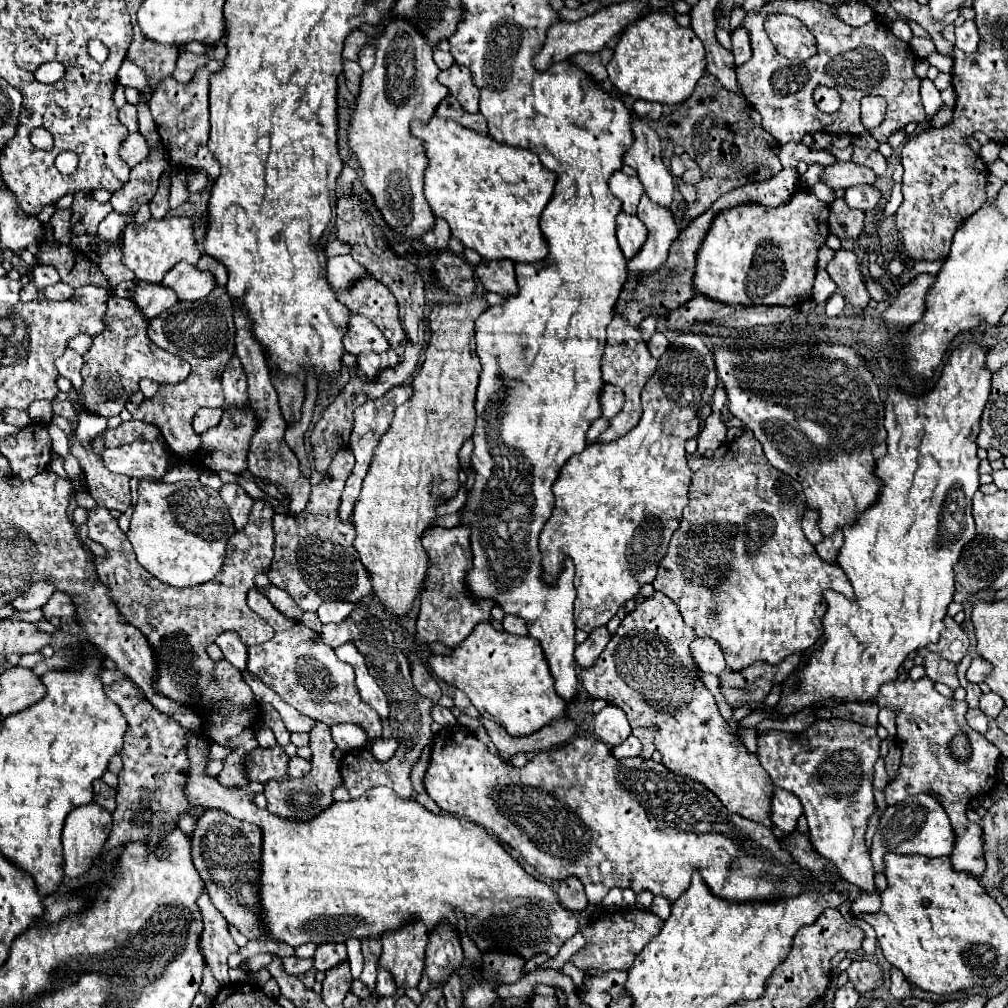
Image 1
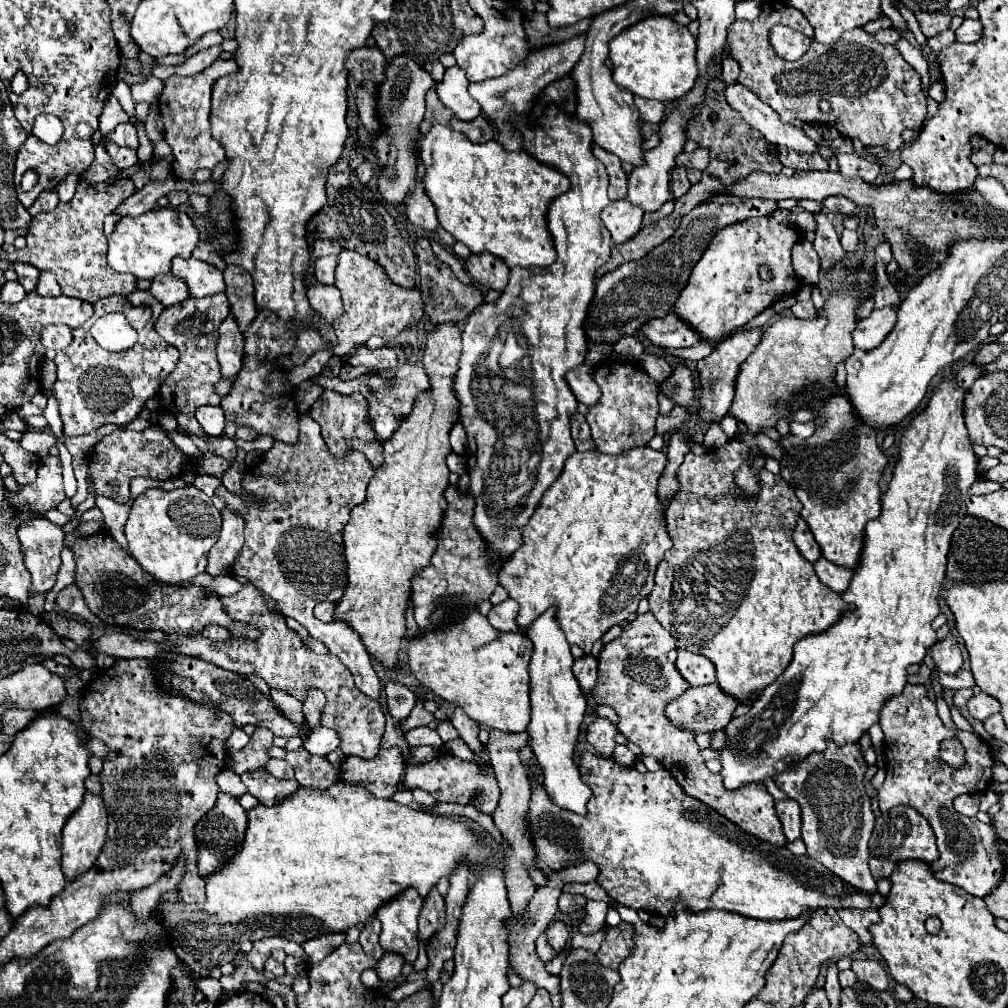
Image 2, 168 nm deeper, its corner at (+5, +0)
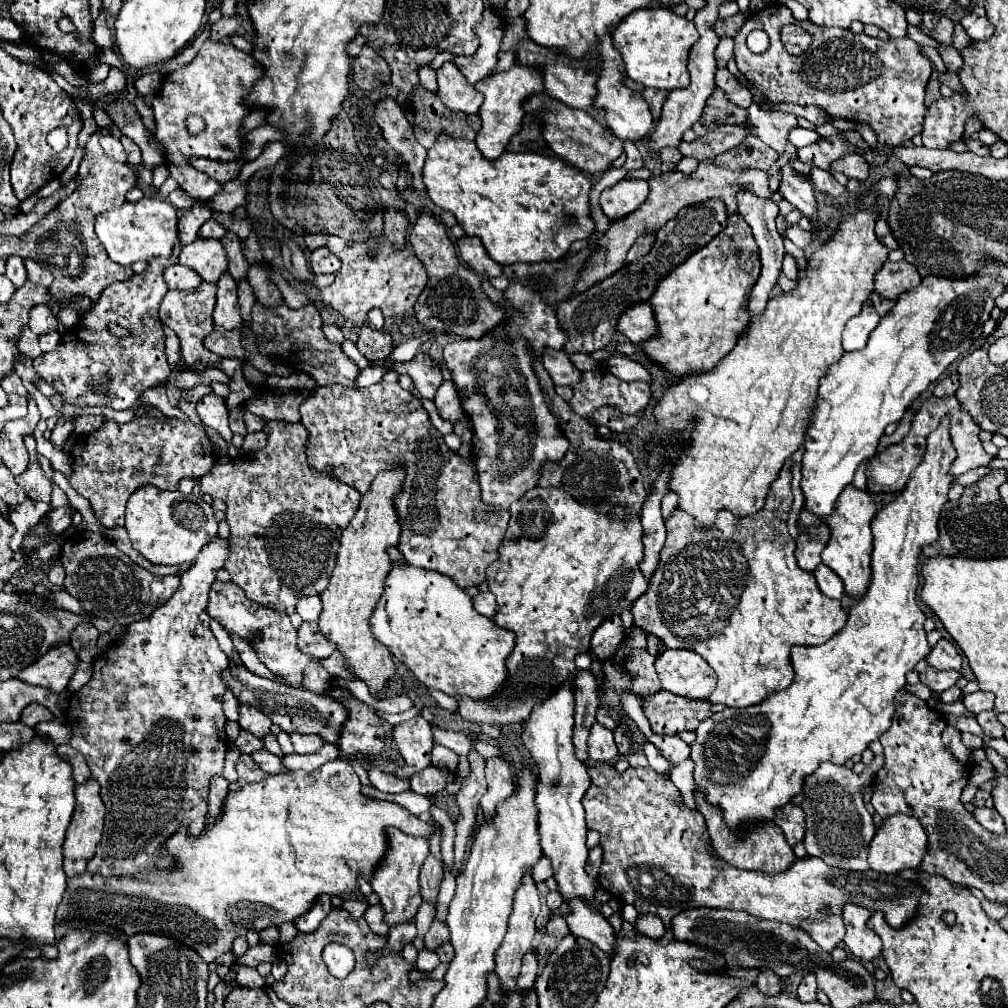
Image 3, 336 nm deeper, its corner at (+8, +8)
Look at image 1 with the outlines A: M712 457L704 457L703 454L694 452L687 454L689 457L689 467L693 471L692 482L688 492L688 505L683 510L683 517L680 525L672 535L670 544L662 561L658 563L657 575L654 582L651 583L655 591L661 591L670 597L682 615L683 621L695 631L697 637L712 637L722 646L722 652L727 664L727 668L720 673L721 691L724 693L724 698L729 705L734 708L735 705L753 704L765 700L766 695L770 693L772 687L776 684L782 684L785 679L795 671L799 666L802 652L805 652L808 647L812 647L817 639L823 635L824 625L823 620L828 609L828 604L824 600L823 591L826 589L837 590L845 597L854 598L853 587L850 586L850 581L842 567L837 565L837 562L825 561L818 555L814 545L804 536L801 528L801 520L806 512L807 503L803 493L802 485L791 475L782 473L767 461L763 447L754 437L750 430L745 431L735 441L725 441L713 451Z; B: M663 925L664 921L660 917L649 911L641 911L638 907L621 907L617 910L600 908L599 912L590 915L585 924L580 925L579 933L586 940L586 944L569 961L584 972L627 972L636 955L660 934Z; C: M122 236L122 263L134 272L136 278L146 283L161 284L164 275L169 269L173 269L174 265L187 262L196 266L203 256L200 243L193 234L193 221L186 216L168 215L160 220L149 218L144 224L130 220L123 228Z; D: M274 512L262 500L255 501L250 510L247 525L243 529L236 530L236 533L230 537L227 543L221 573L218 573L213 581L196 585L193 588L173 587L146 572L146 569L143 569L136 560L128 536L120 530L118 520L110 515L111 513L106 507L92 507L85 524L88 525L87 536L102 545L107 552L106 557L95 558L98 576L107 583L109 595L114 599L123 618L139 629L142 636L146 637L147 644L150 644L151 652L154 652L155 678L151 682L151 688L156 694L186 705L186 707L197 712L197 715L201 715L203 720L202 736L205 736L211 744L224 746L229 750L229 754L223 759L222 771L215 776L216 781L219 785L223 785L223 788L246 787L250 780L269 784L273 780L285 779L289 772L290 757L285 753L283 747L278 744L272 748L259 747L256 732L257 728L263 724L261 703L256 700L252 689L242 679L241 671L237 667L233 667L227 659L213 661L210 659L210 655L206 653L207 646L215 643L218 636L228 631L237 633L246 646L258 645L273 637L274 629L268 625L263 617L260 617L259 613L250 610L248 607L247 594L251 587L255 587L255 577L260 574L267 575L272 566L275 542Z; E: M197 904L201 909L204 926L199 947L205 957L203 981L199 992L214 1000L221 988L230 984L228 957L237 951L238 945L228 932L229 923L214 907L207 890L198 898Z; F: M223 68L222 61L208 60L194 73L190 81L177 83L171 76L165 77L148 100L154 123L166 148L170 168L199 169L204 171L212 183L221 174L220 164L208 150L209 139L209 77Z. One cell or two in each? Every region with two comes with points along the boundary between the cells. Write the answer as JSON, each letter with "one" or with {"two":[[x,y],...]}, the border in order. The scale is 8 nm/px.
{"A":{"two":[[801,653],[792,652],[776,664],[758,659],[738,671],[727,668]]},"B":"one","C":"one","D":{"two":[[258,747],[252,751],[247,761],[247,775],[250,779]]},"E":{"two":[[205,964],[213,974],[213,977],[222,986]]},"F":"one"}

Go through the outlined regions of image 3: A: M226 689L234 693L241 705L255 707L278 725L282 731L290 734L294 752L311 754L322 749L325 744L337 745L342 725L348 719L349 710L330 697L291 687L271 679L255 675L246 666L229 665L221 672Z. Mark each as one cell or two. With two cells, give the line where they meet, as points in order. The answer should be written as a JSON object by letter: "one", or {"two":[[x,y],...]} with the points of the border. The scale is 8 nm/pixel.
{"A":{"two":[[290,734],[292,732],[314,733],[319,735],[325,743]]}}

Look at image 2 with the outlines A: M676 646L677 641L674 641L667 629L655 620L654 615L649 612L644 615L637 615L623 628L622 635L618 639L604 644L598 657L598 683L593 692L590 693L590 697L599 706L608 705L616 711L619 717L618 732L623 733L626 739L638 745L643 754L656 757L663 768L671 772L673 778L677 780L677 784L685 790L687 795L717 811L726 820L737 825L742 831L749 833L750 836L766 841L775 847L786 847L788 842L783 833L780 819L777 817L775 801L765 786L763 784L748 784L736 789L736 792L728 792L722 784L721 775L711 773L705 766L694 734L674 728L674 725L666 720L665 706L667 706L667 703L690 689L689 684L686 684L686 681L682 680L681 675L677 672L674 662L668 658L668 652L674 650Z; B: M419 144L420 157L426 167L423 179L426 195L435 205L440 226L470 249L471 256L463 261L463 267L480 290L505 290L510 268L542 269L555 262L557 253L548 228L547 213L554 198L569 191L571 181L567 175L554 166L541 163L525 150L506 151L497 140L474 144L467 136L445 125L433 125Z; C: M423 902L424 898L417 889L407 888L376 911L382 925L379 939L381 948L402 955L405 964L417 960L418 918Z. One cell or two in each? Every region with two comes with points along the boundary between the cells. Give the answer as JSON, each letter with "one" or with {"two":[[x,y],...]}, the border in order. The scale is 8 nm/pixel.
{"A":"one","B":{"two":[[471,254],[483,251],[490,252],[510,267]]},"C":"one"}

